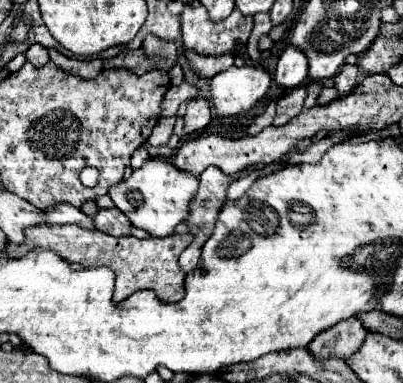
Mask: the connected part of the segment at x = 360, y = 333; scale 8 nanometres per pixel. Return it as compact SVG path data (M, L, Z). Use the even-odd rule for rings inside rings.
M351 316L345 322L339 322L337 326L331 326L329 330L317 334L307 350L313 354L313 358L341 358L347 362L353 354L357 354L367 334L369 332L361 326L359 318Z

